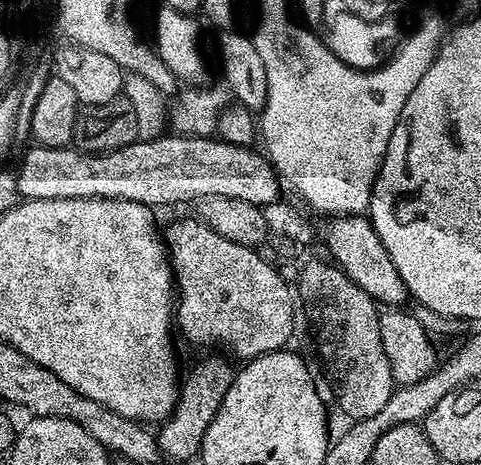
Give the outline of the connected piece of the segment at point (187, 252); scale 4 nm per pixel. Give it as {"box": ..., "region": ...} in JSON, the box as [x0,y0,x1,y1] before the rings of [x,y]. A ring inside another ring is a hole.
{"box":[164,218,296,361],"region":[[[197,218],[174,220],[164,228],[164,243],[170,254],[176,285],[176,328],[190,344],[227,344],[243,361],[285,349],[294,332],[296,296],[273,263],[264,262],[260,254],[248,246],[230,242],[212,226]]]}

